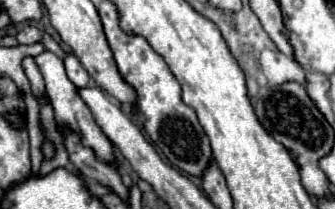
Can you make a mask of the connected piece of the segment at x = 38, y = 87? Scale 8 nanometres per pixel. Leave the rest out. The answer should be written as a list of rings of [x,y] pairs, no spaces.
[[[26,56],[24,62],[22,62],[22,66],[24,66],[24,72],[26,72],[26,76],[28,76],[30,84],[32,84],[34,96],[40,98],[40,96],[44,94],[44,78],[42,78],[42,74],[40,74],[40,70],[38,70],[34,58],[32,58],[32,56]]]

